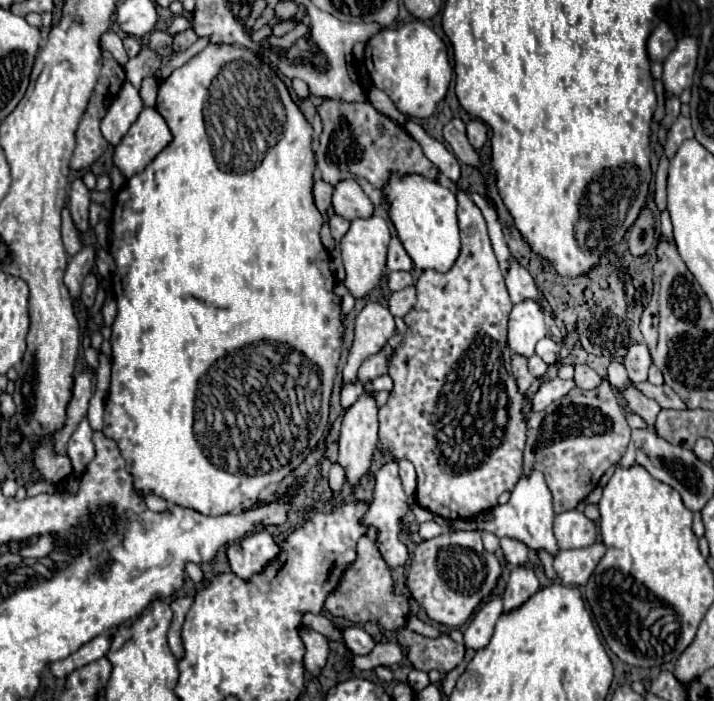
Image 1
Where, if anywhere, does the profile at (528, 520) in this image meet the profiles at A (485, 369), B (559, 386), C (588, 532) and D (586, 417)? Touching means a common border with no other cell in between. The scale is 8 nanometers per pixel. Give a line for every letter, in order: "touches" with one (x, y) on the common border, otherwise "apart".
A: touches (516, 483)
B: apart
C: touches (554, 534)
D: touches (546, 485)

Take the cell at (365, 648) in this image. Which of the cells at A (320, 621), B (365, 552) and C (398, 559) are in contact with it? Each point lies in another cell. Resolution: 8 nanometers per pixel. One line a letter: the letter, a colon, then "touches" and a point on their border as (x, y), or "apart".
A: touches (342, 635)
B: touches (356, 624)
C: apart

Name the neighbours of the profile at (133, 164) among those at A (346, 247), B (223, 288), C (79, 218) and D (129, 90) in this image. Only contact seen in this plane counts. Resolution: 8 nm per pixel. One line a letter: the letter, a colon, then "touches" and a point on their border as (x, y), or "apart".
A: apart
B: touches (164, 148)
C: apart
D: touches (128, 129)

